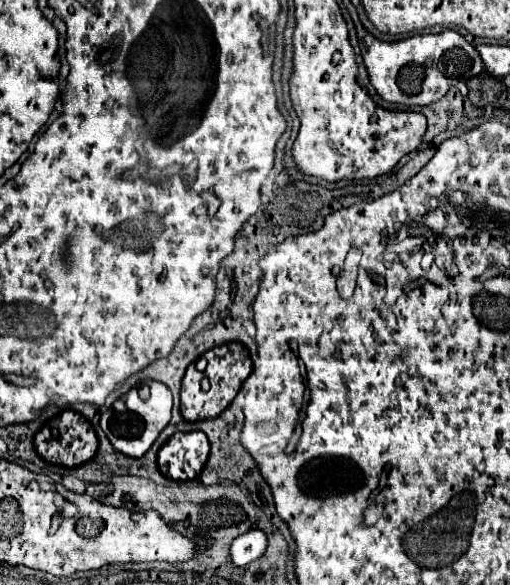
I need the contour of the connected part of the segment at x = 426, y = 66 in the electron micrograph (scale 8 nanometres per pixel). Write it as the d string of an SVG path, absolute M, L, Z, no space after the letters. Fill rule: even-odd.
M357 31L361 55L377 93L389 103L401 105L431 105L439 101L459 81L469 81L483 71L483 61L477 49L465 41L459 31L441 31L435 35L413 35L401 41L379 41L369 31ZM403 69L403 89L399 75Z

